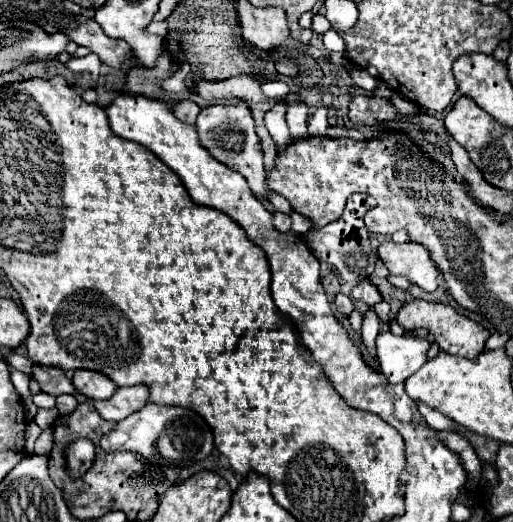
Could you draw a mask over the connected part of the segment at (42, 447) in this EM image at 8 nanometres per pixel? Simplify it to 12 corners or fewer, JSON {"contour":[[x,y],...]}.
{"contour":[[42,430],[36,440],[36,454],[50,454],[52,430]]}

